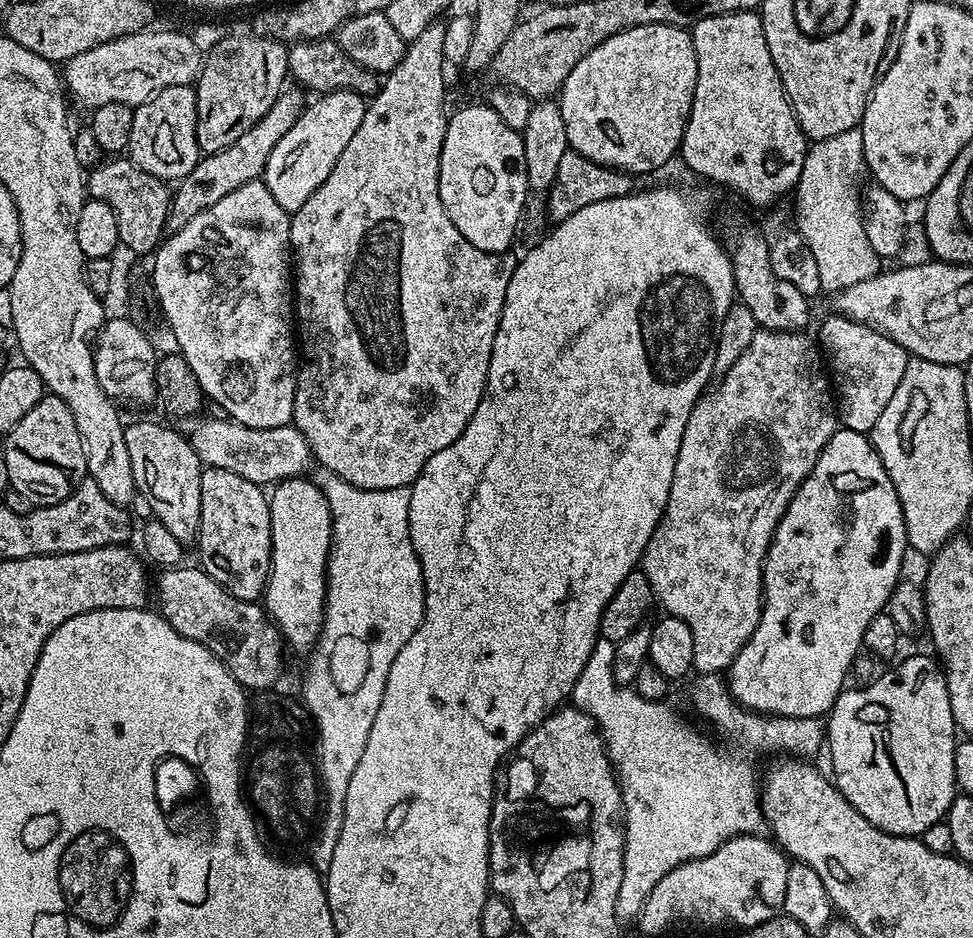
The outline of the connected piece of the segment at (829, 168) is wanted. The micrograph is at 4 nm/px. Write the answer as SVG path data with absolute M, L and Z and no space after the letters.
M859 127L834 134L834 138L817 140L809 147L802 162L802 178L794 189L796 212L800 215L798 231L814 253L820 287L825 293L841 292L854 282L881 271L882 260L876 255L870 238L866 238L862 215L862 185L866 180L864 147Z

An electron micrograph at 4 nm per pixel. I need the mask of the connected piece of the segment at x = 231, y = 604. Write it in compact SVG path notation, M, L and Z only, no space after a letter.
M185 566L165 567L160 573L161 576L154 580L154 600L157 600L158 611L164 617L164 621L178 634L206 646L210 654L214 654L234 674L234 678L245 690L252 688L268 688L280 676L280 671L284 668L284 652L286 645L284 637L280 635L280 629L272 622L272 617L264 611L259 603L234 598L210 574L206 574L203 568L193 566L193 568L184 568Z

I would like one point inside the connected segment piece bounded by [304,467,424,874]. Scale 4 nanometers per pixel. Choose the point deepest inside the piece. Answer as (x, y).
(375, 600)

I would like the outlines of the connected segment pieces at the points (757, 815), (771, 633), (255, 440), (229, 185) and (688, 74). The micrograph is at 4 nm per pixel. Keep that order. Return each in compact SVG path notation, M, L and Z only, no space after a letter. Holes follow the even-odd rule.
M603 638L596 641L582 674L578 674L578 682L574 682L570 700L596 719L620 781L624 799L624 869L622 886L618 886L616 917L621 922L635 921L639 917L646 898L650 898L650 890L654 890L670 870L691 860L706 858L706 854L714 854L714 850L730 838L754 836L761 831L760 827L765 827L755 766L748 760L740 760L736 752L715 748L678 713L671 712L667 703L647 700L637 694L635 687L617 684L612 677L609 641Z
M841 427L826 442L822 454L818 454L818 462L814 462L814 470L798 486L794 498L786 506L782 518L778 522L776 532L772 536L772 545L764 559L764 609L760 612L760 621L754 634L742 646L742 650L726 672L726 683L732 694L732 699L742 708L750 712L758 712L769 716L789 716L790 718L824 718L831 712L834 702L845 691L844 679L856 660L856 655L864 648L866 626L874 622L878 613L885 611L891 592L897 581L901 579L900 571L904 568L904 552L909 551L906 538L906 522L902 518L900 499L894 490L894 482L890 482L890 474L886 474L886 466L882 466L882 458L876 453L876 448L865 433L855 432Z
M190 415L177 421L177 429L181 435L189 437L192 449L198 454L201 463L205 467L230 470L231 473L239 474L247 481L252 481L261 486L270 486L284 479L293 479L303 475L306 467L311 467L312 455L305 436L295 425L286 427L254 428L242 426L231 418L217 416L218 418L204 418L199 415Z
M285 87L274 106L270 106L270 110L262 114L262 118L254 122L254 126L250 126L250 130L246 130L246 134L242 134L238 142L217 152L201 155L194 170L190 170L190 174L186 174L175 185L172 205L168 208L166 228L169 233L182 230L182 226L186 226L190 218L202 214L202 210L210 210L214 202L226 198L226 194L238 190L238 186L246 186L246 182L254 182L263 177L266 162L270 162L270 153L274 146L282 142L286 130L290 130L290 126L294 126L294 122L298 122L298 118L304 113L306 99L304 100L303 95L305 96L305 93L299 87Z
M651 24L634 26L625 32L606 38L571 74L573 81L584 80L588 85L580 84L576 92L580 95L580 112L584 116L608 115L608 128L596 128L588 136L592 147L591 155L599 159L607 168L614 168L629 174L636 172L656 172L663 164L668 164L680 151L682 134L686 130L688 115L694 102L694 86L698 78L698 58L694 54L694 42L691 31L675 28L672 24ZM592 84L604 84L604 92L595 96L596 88Z

